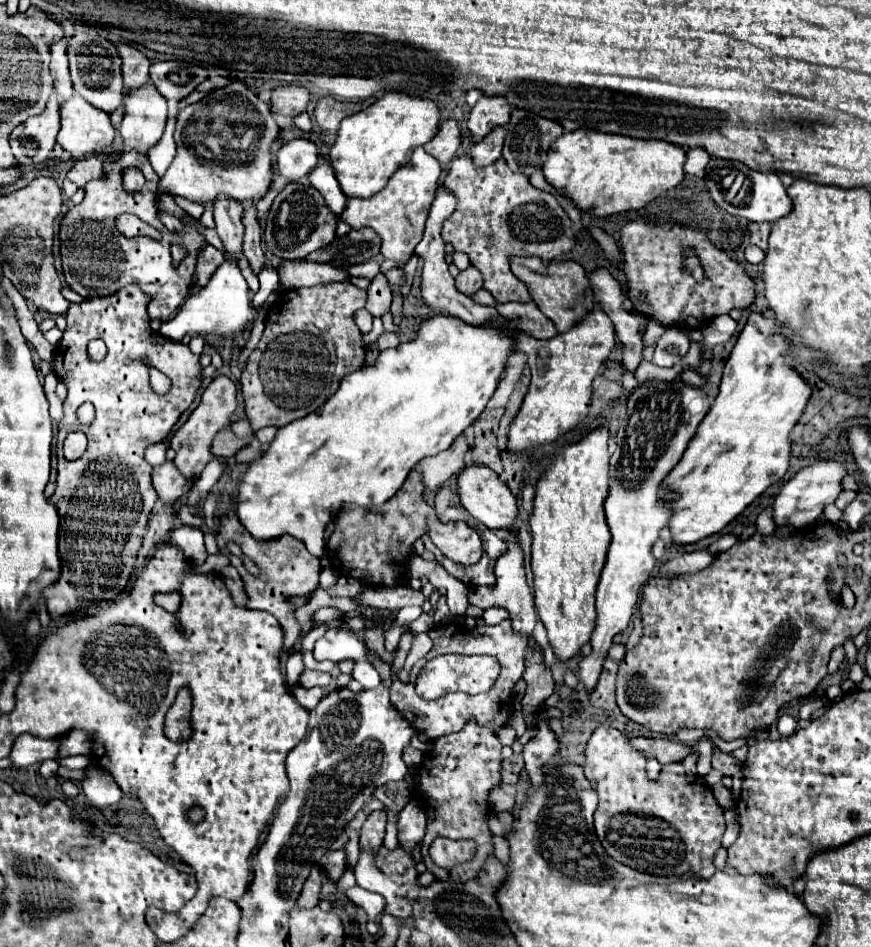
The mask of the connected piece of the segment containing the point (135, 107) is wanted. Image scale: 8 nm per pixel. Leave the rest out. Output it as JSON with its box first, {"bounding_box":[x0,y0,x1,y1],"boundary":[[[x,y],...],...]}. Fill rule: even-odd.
{"bounding_box":[119,87,167,153],"boundary":[[[153,87],[129,89],[123,99],[123,121],[119,133],[125,149],[147,153],[163,135],[167,123],[167,99]]]}

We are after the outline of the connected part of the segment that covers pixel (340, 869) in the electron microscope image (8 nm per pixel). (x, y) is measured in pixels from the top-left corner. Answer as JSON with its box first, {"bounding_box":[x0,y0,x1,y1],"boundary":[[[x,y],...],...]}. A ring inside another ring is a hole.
{"bounding_box":[325,849,347,883],"boundary":[[[335,849],[327,855],[325,859],[325,873],[331,879],[331,883],[337,883],[341,879],[341,875],[347,869],[347,855],[345,849]]]}

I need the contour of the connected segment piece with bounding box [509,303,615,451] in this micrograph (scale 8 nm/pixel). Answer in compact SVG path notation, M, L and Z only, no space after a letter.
M595 303L591 313L581 317L569 331L557 333L551 339L535 339L527 333L515 335L515 351L527 355L531 367L531 385L509 429L509 447L515 451L551 443L565 431L573 429L589 411L591 383L599 373L599 365L607 359L615 345L611 319Z

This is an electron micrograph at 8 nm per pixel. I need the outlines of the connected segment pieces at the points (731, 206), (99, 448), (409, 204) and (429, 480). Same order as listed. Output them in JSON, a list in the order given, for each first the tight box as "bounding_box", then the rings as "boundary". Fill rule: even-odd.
[{"bounding_box":[705,159,793,223],"boundary":[[[711,159],[705,169],[705,185],[713,197],[713,201],[727,213],[743,217],[747,221],[755,223],[775,223],[777,219],[785,217],[793,209],[793,201],[787,195],[787,189],[783,187],[779,175],[763,175],[759,171],[751,171],[747,165],[739,161],[723,161],[723,159]]]},{"bounding_box":[43,285,203,619],"boundary":[[[127,285],[115,295],[91,297],[83,303],[71,303],[65,315],[67,329],[63,333],[63,339],[55,347],[55,373],[67,387],[67,399],[63,401],[63,419],[59,421],[57,433],[57,491],[51,497],[51,503],[57,507],[59,513],[61,575],[55,585],[43,591],[49,615],[53,619],[65,617],[67,611],[97,603],[101,599],[115,599],[125,589],[135,567],[135,557],[145,535],[149,513],[157,501],[157,491],[151,483],[153,467],[145,461],[143,451],[147,449],[147,445],[167,439],[169,431],[173,429],[181,413],[189,409],[197,389],[201,387],[203,369],[199,365],[199,355],[191,353],[187,345],[151,331],[147,315],[149,301],[151,295],[143,293],[137,285]],[[91,339],[103,339],[107,345],[107,355],[99,363],[93,363],[87,355],[87,343]],[[143,357],[149,359],[149,367],[159,369],[171,379],[171,389],[165,395],[157,395],[151,389],[147,365],[143,365],[141,361]],[[85,401],[91,401],[95,407],[95,419],[91,425],[81,425],[75,415],[75,409]],[[71,431],[83,431],[89,439],[87,451],[77,461],[67,461],[61,453],[63,439]]]},{"bounding_box":[341,147,441,263],"boundary":[[[417,147],[411,161],[403,165],[399,171],[395,171],[395,175],[389,179],[383,191],[379,191],[369,199],[349,199],[349,207],[343,211],[341,219],[349,227],[373,227],[383,239],[381,255],[385,259],[405,263],[413,255],[415,245],[423,237],[429,207],[435,199],[439,175],[441,175],[439,161],[435,161],[435,157],[425,153],[423,147]]]},{"bounding_box":[419,435,471,491],"boundary":[[[459,435],[459,439],[455,439],[455,443],[447,451],[441,451],[431,459],[423,459],[423,463],[419,463],[419,471],[423,473],[423,485],[429,491],[441,489],[449,477],[457,475],[459,469],[463,469],[463,457],[469,449],[471,445],[467,443],[465,435]]]}]

